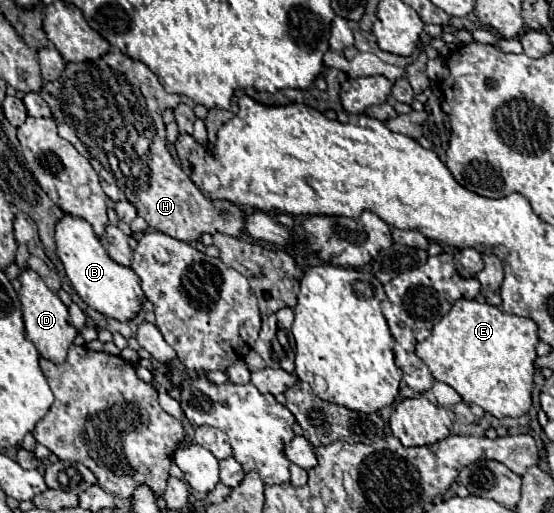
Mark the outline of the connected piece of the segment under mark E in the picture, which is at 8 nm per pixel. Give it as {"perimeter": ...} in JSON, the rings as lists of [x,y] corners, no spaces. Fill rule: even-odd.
{"perimeter":[[[458,300],[452,310],[432,328],[432,334],[416,346],[416,356],[426,362],[432,376],[450,384],[466,404],[478,404],[496,418],[522,416],[528,412],[532,400],[532,378],[538,344],[538,326],[530,318],[506,314],[496,306],[478,300]]]}

